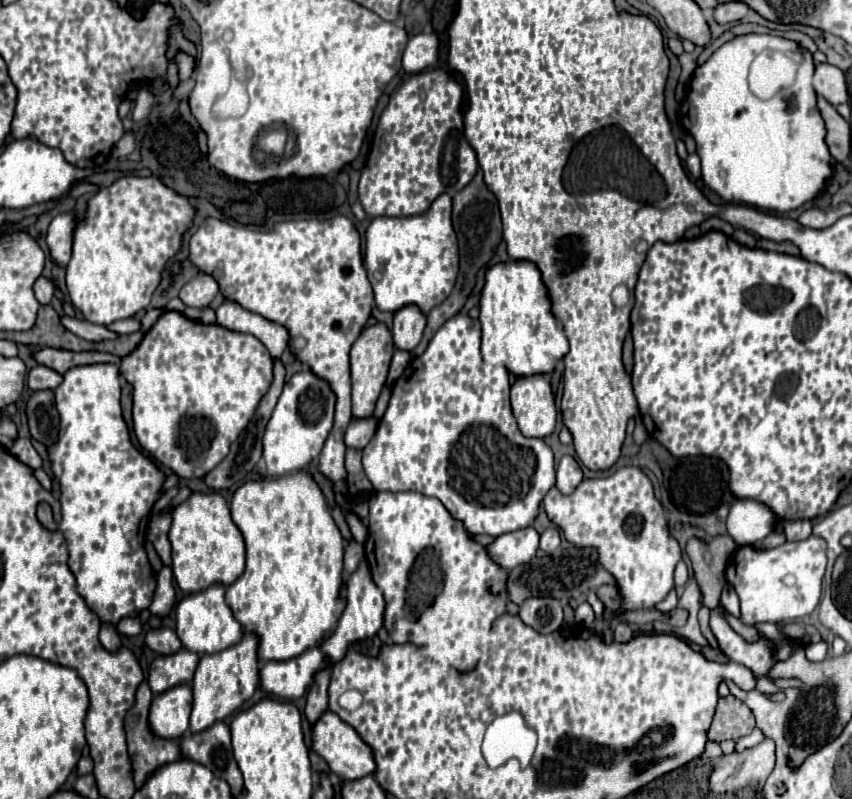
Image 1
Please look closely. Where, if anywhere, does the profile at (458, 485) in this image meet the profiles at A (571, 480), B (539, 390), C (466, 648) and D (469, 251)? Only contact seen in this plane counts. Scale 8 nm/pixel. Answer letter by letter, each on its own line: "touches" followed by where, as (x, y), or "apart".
A: touches (555, 474)
B: touches (516, 420)
C: touches (432, 497)
D: touches (434, 334)

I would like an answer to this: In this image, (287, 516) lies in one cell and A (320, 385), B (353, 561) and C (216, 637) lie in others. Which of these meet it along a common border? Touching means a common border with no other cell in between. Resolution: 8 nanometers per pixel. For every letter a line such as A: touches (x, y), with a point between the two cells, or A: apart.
A: touches (287, 473)
B: touches (343, 560)
C: touches (232, 610)

